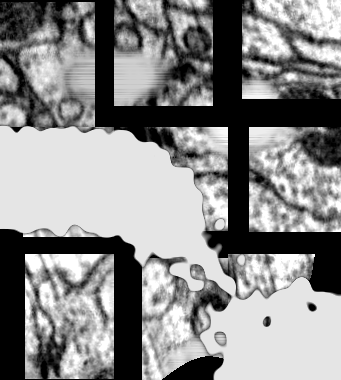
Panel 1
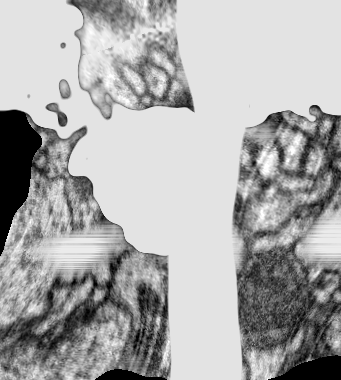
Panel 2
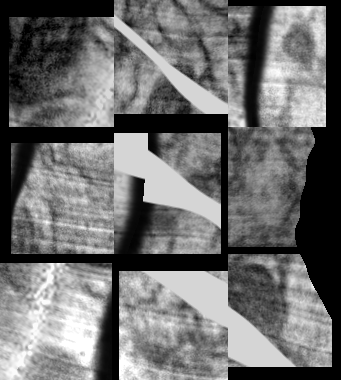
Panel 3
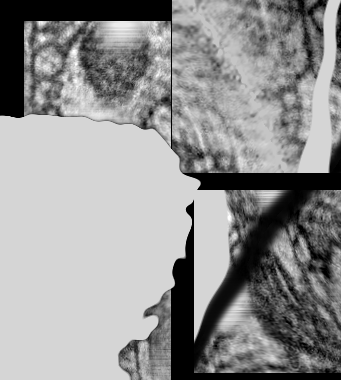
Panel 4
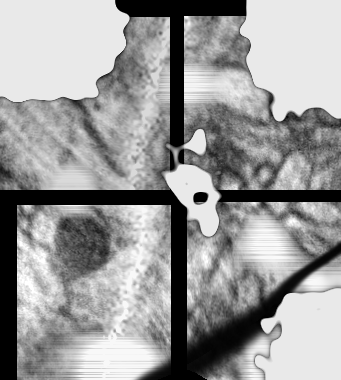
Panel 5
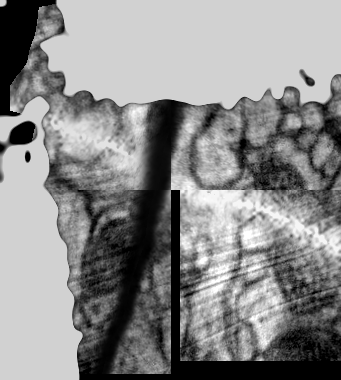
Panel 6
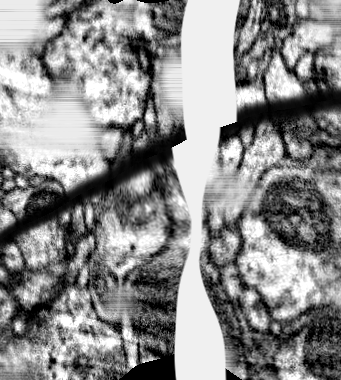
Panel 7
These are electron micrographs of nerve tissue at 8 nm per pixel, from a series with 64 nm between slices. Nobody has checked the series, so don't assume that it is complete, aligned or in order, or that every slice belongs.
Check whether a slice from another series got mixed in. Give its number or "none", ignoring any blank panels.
1

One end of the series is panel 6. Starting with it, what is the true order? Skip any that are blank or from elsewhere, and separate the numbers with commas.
6, 3, 4, 7, 5, 2

